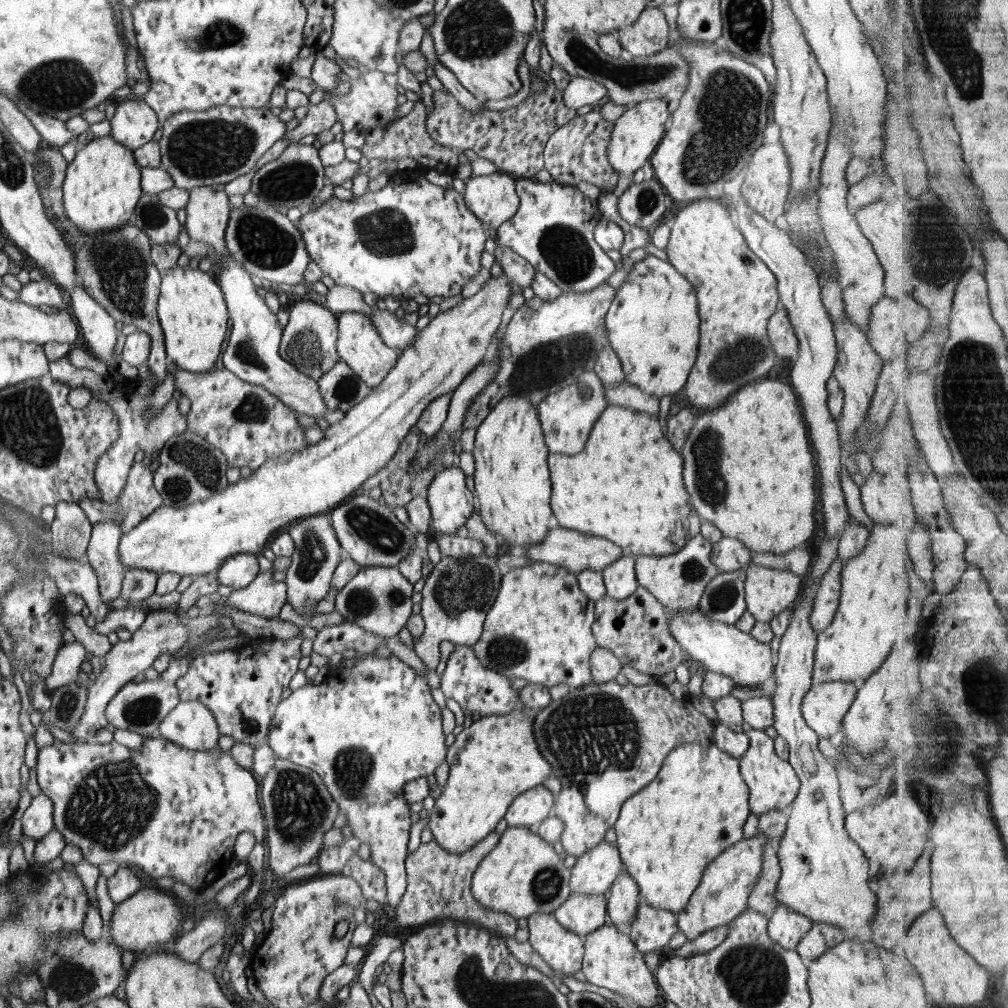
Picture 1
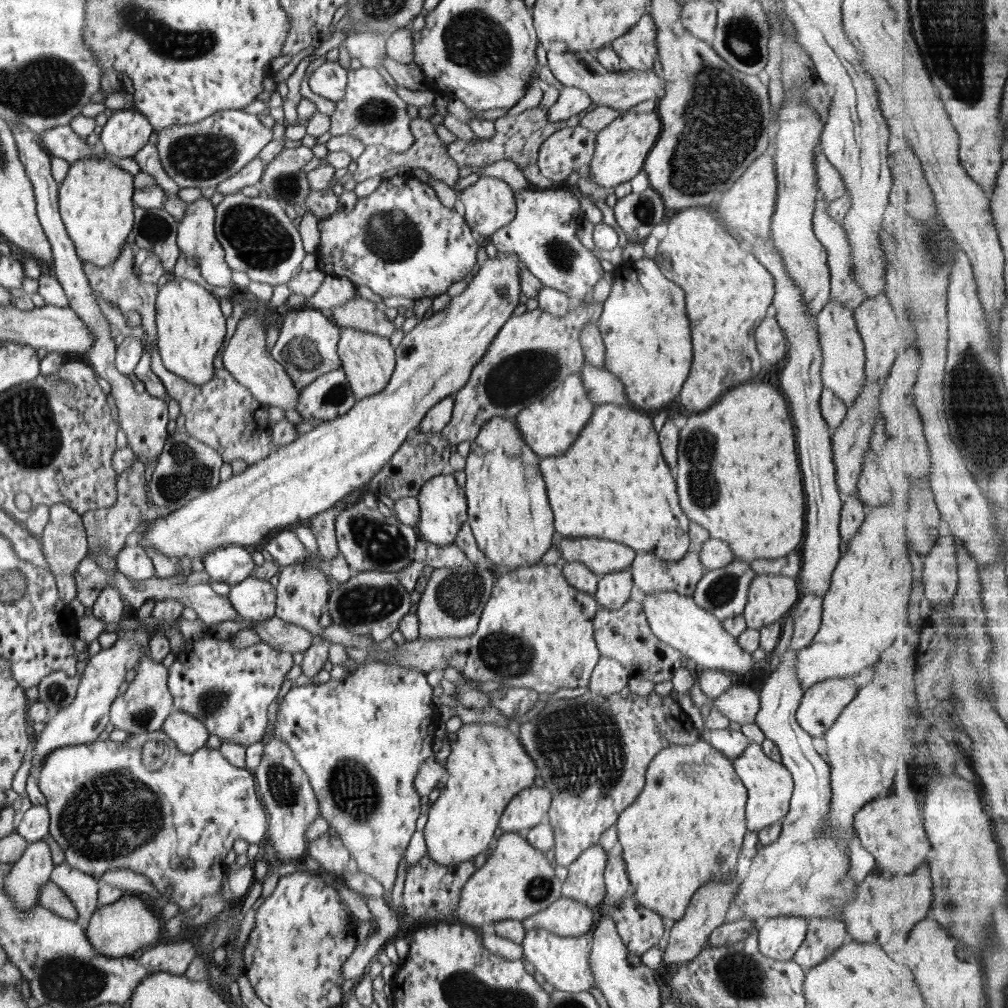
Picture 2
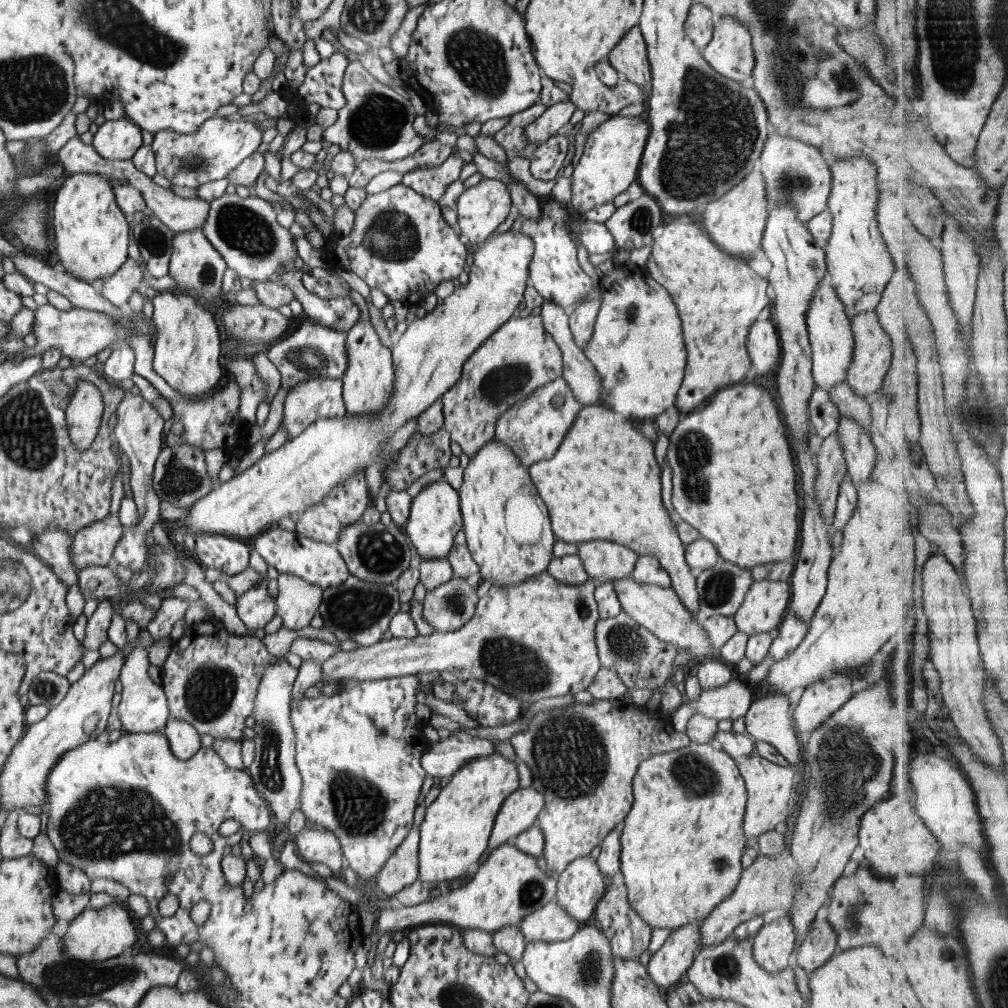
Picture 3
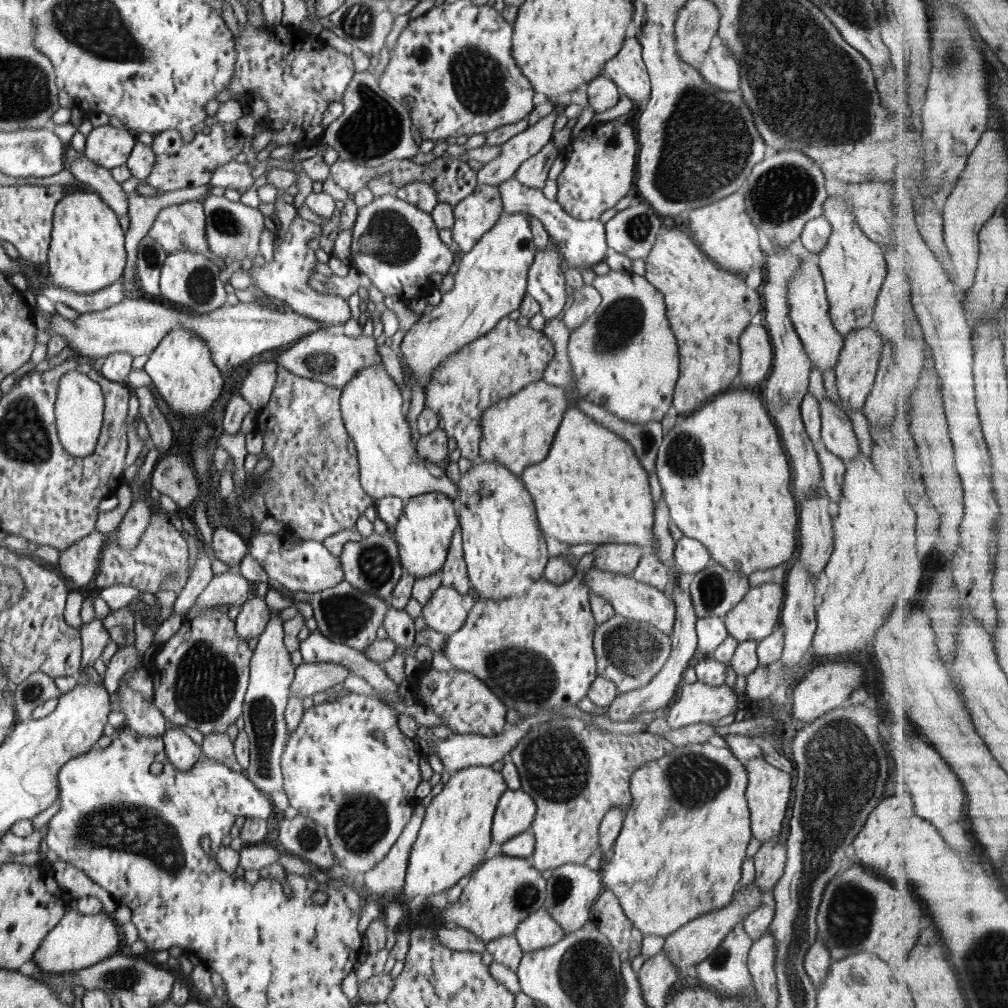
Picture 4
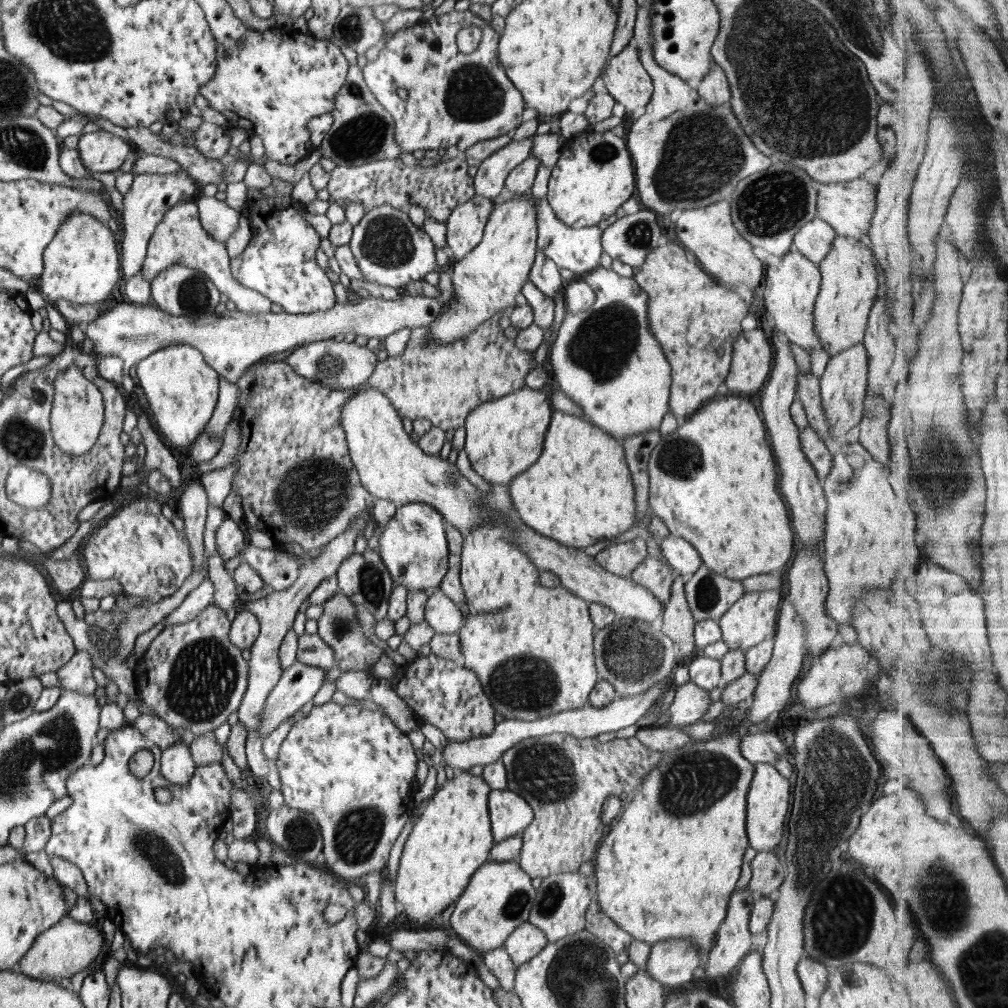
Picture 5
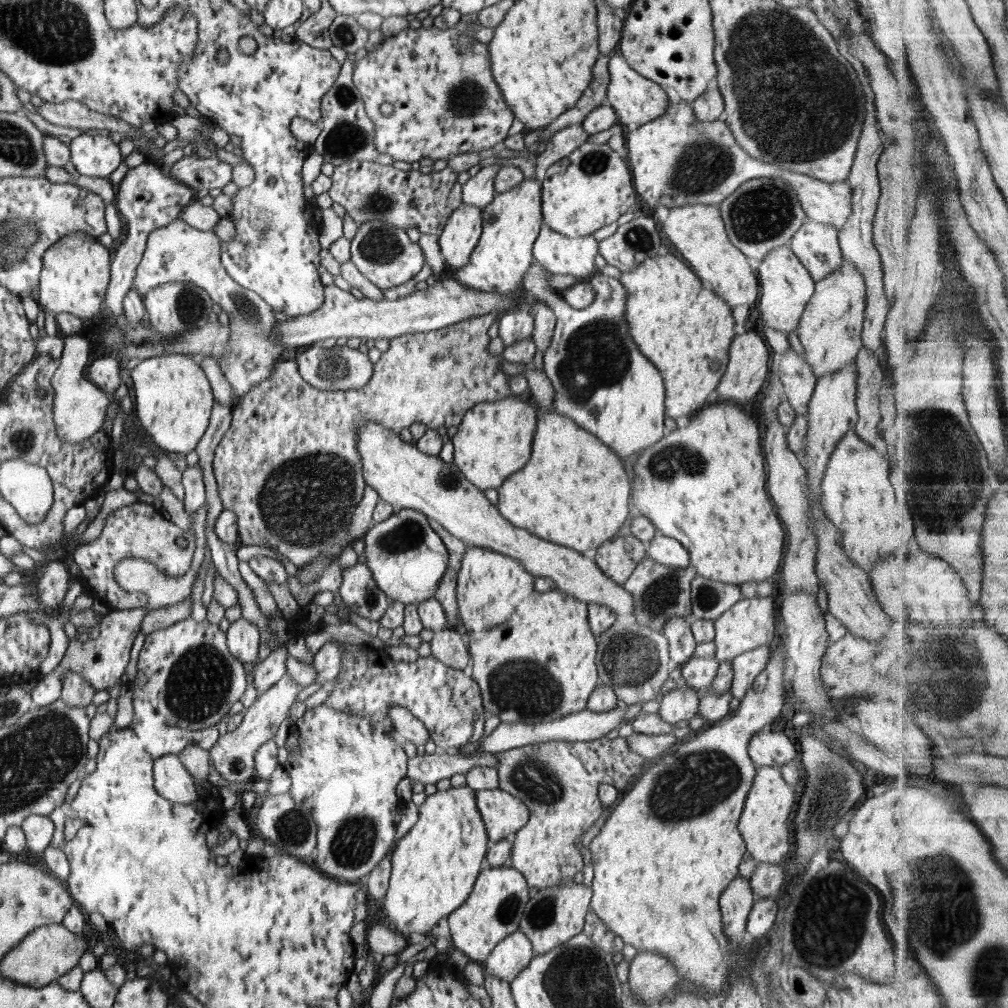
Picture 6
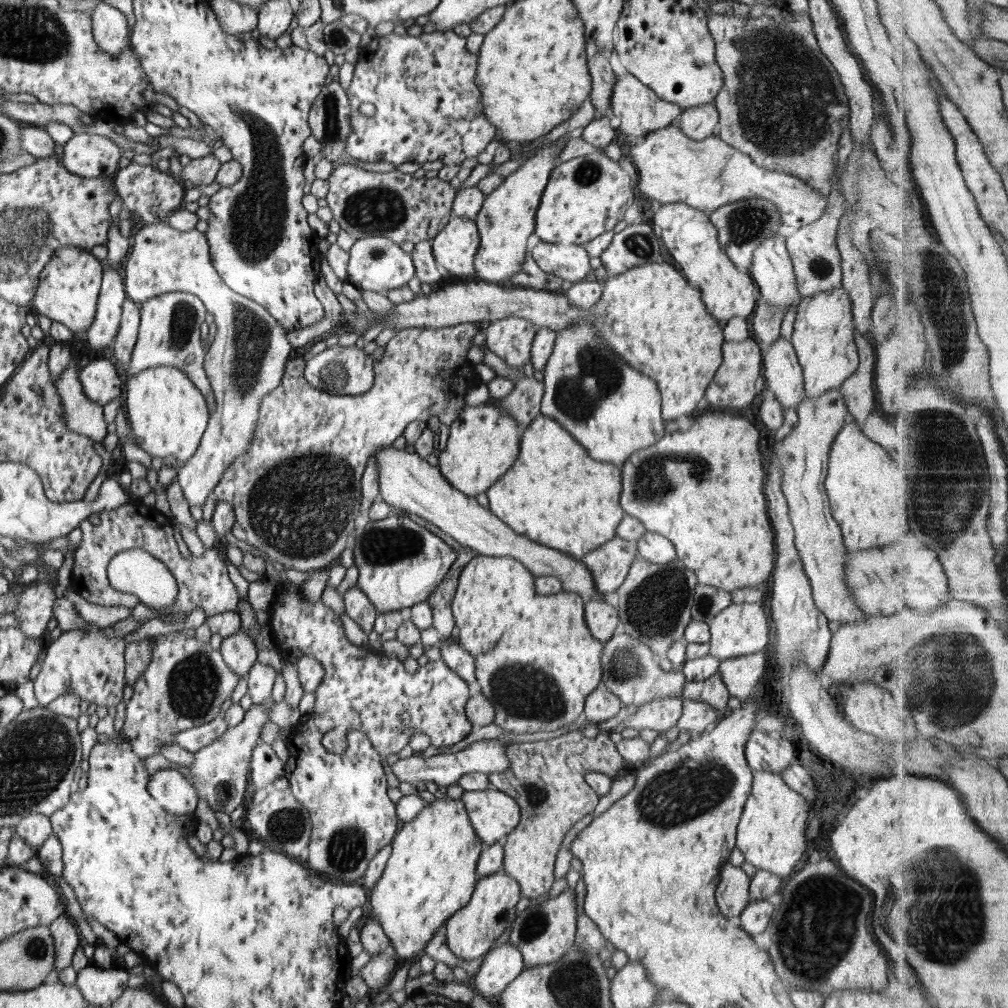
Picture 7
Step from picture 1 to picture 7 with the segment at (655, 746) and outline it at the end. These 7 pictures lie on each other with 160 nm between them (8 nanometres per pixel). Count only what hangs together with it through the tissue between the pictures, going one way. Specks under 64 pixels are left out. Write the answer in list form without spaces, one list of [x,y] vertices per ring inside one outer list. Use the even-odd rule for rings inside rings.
[[[575,730],[552,740],[511,744],[507,755],[509,767],[489,774],[491,787],[515,798],[521,810],[518,826],[504,838],[502,871],[518,882],[521,897],[534,901],[545,898],[555,882],[554,862],[566,832],[593,812],[599,802],[584,774],[593,770],[616,779],[629,770],[629,764],[604,731],[595,738],[586,738]]]

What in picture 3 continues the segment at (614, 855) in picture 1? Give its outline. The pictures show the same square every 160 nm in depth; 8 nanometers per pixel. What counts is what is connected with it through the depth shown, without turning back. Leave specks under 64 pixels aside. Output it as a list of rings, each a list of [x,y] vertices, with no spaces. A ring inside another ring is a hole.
[[[590,855],[576,858],[558,875],[556,902],[584,924],[607,891],[606,877]]]

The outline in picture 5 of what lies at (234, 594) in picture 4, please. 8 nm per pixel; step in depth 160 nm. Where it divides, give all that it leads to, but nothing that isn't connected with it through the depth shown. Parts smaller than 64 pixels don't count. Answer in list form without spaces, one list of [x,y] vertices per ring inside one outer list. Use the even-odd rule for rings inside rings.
[[[206,577],[198,588],[195,588],[186,596],[184,601],[166,619],[165,626],[174,626],[189,622],[204,611],[204,608],[211,606],[214,601],[215,586],[212,580]]]

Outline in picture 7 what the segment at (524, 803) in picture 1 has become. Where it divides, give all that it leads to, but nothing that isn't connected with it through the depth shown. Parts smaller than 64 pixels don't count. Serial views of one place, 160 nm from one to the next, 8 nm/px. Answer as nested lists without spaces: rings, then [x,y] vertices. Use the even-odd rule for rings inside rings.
[[[493,787],[464,791],[464,801],[471,825],[481,842],[488,846],[504,839],[520,822],[521,810],[515,798]]]

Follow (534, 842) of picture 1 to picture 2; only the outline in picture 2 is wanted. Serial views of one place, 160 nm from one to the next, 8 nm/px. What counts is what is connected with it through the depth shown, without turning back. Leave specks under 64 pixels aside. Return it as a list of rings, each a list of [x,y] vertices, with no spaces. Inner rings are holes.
[[[504,833],[496,840],[496,848],[491,856],[486,859],[483,866],[476,869],[466,885],[462,887],[456,916],[467,926],[478,929],[482,924],[494,924],[501,920],[520,921],[534,916],[537,912],[548,908],[561,897],[562,880],[554,871],[546,854],[534,848],[521,833]]]

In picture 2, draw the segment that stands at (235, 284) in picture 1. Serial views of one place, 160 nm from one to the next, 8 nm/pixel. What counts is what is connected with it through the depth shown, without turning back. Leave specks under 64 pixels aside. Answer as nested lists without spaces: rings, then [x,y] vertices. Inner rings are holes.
[[[243,314],[236,330],[223,353],[224,368],[244,387],[260,404],[286,409],[296,409],[301,391],[295,387],[283,366],[272,358],[267,349],[267,327],[264,320],[256,314]]]

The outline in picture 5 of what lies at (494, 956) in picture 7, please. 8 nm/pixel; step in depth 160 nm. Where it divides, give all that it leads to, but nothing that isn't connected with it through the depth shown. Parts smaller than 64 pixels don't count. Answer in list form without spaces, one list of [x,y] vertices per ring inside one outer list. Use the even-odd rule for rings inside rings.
[[[530,921],[523,922],[503,944],[517,968],[534,958],[546,945],[546,934]]]

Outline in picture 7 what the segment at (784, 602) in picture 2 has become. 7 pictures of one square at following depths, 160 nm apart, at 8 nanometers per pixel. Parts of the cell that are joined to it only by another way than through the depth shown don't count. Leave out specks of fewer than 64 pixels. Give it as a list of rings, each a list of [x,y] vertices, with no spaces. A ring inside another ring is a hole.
[[[759,603],[730,604],[718,612],[708,623],[710,632],[709,654],[719,661],[734,657],[744,657],[764,651],[770,641],[770,624],[766,618],[766,610]]]

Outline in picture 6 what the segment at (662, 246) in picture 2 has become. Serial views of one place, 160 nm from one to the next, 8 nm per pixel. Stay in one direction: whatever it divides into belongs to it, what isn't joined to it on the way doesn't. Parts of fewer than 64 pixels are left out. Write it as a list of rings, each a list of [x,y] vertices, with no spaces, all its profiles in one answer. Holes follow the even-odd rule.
[[[672,253],[648,258],[635,270],[622,273],[618,280],[628,294],[625,313],[629,322],[629,335],[632,335],[640,352],[656,365],[664,379],[666,416],[676,419],[700,410],[710,392],[716,390],[727,369],[729,348],[736,335],[733,310],[726,301],[722,302],[722,297],[698,279],[686,262],[682,262]]]

